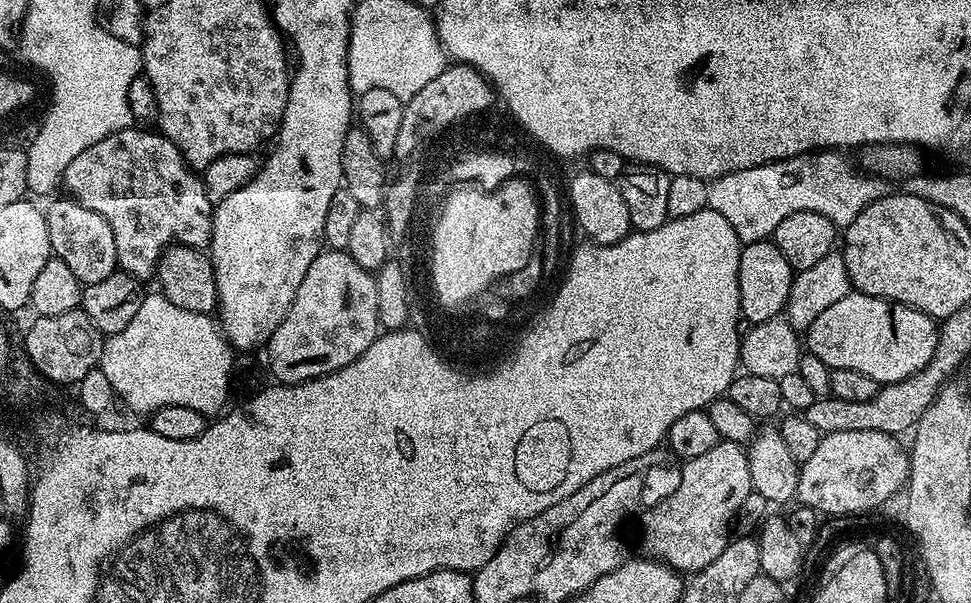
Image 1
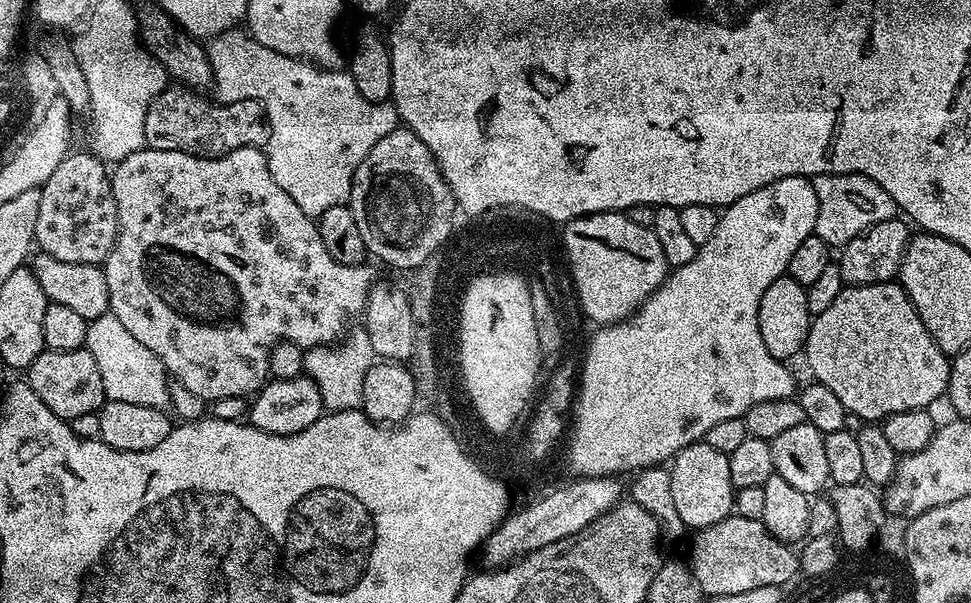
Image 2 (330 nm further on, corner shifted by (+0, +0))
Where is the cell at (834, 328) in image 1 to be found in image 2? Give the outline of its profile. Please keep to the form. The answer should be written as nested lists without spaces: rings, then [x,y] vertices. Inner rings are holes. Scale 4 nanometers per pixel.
[[[896,282],[858,284],[841,288],[838,298],[834,298],[834,302],[830,302],[830,306],[826,306],[826,310],[822,310],[822,314],[813,316],[812,324],[808,327],[808,337],[804,343],[802,356],[803,359],[808,359],[808,368],[812,371],[811,379],[815,383],[827,386],[829,390],[834,390],[835,396],[842,401],[842,406],[845,410],[855,417],[855,419],[857,416],[857,421],[860,422],[880,422],[883,421],[885,416],[896,414],[902,410],[927,409],[929,406],[932,406],[928,404],[934,403],[939,396],[941,399],[948,391],[949,357],[934,342],[934,338],[930,338],[926,326],[922,326],[922,318],[918,318],[915,306],[912,305],[910,298],[904,293],[903,288]]]

